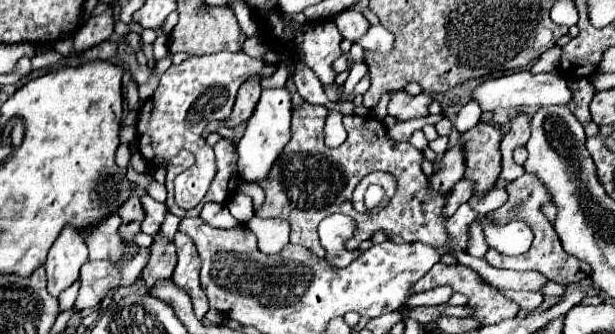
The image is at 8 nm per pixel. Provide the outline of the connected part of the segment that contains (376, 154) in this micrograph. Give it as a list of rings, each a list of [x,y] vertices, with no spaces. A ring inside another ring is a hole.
[[[303,103],[301,107],[297,107],[293,111],[291,141],[285,145],[285,149],[279,155],[277,163],[273,165],[269,177],[261,183],[261,187],[265,189],[265,203],[261,205],[257,215],[259,217],[283,217],[285,221],[289,221],[291,223],[291,243],[303,245],[319,257],[323,257],[323,247],[321,247],[319,237],[317,237],[317,225],[319,225],[321,219],[325,219],[327,215],[333,215],[333,213],[345,213],[345,215],[349,215],[357,221],[359,229],[355,231],[355,237],[345,245],[345,249],[349,249],[349,251],[355,251],[361,241],[371,239],[371,235],[379,229],[385,231],[389,235],[389,241],[393,241],[393,243],[421,241],[421,243],[433,243],[433,247],[441,247],[441,243],[449,243],[449,235],[445,235],[445,223],[447,221],[443,217],[445,199],[449,195],[433,195],[433,191],[429,191],[429,177],[421,169],[425,155],[421,151],[417,151],[411,143],[397,143],[397,141],[389,139],[381,121],[375,119],[375,117],[369,117],[369,115],[367,117],[345,115],[343,125],[347,129],[347,139],[345,139],[343,145],[331,149],[331,147],[325,145],[325,137],[323,137],[325,119],[327,119],[327,107],[323,107],[323,105]],[[371,171],[393,173],[397,177],[397,191],[391,197],[389,205],[385,205],[385,209],[379,209],[379,213],[375,213],[375,215],[357,213],[351,205],[351,193],[353,193],[355,185],[365,175],[369,175]]]

